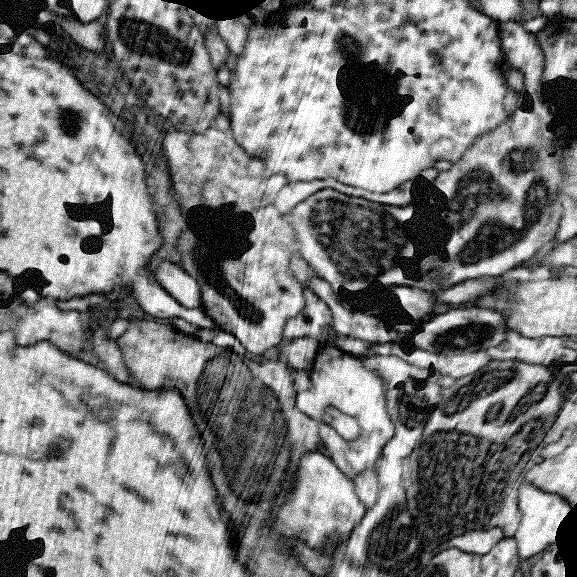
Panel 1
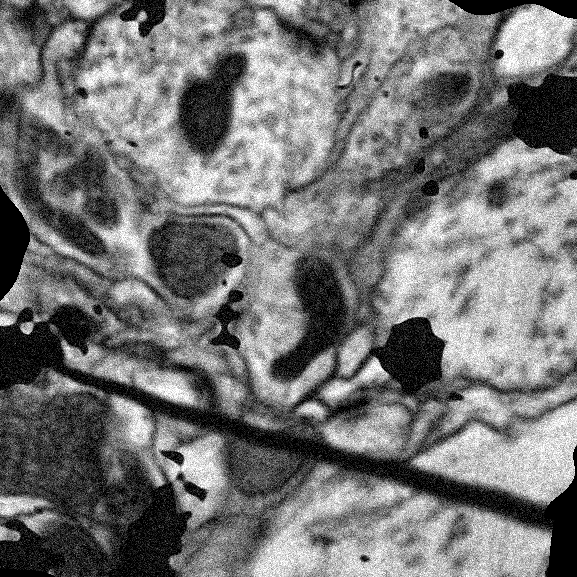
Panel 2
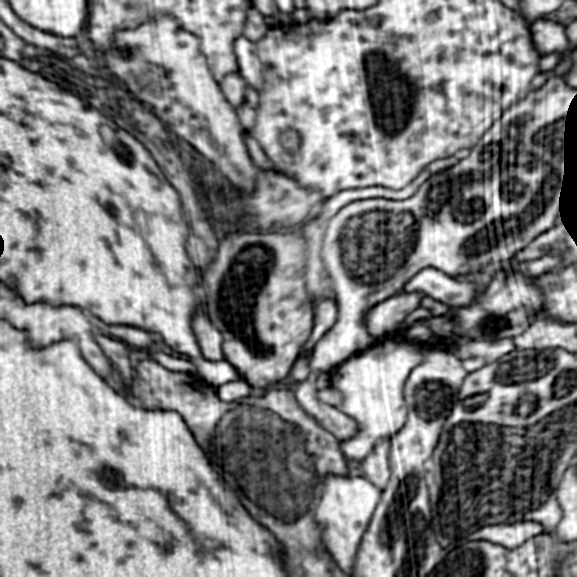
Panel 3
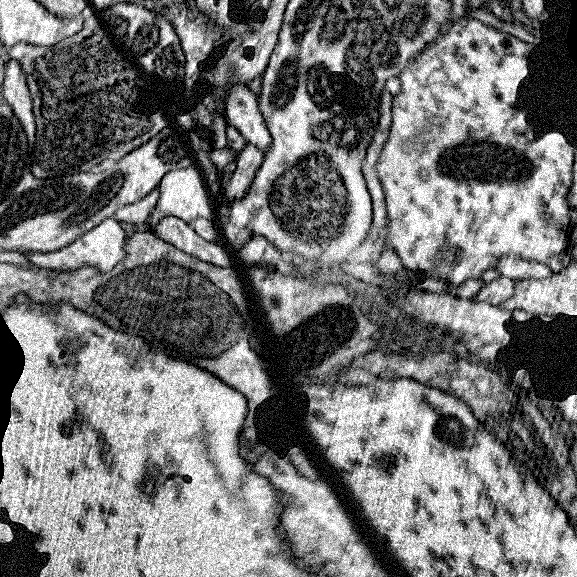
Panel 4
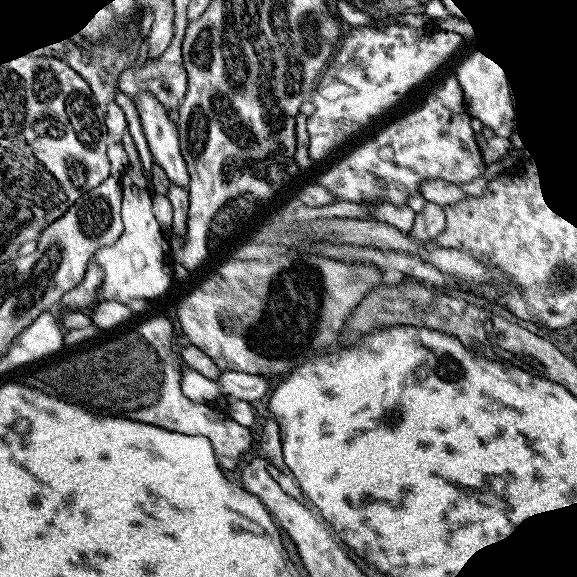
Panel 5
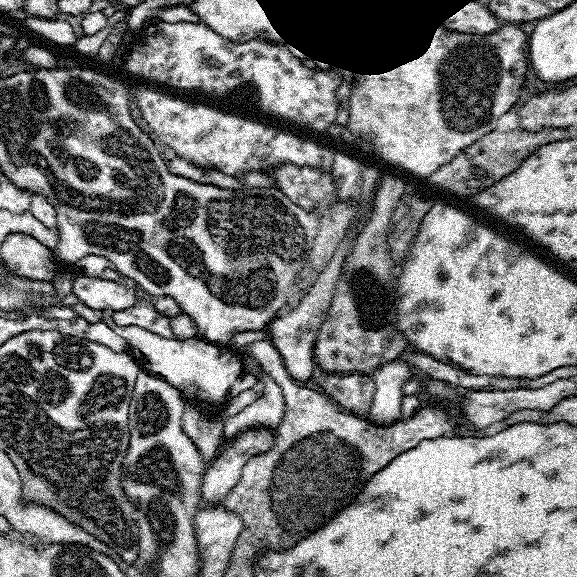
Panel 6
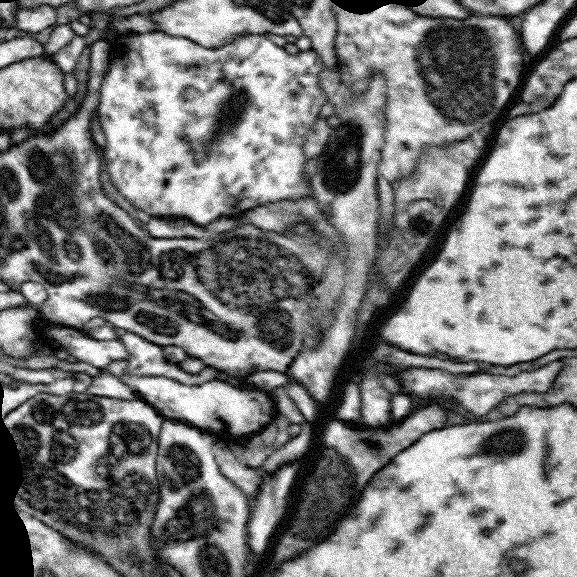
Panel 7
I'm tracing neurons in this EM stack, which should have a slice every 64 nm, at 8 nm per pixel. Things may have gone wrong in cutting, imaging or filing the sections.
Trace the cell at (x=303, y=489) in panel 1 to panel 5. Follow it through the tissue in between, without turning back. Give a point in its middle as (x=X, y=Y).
(x=41, y=344)

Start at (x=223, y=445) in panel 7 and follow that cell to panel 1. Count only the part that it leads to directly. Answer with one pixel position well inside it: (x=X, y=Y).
(x=366, y=486)

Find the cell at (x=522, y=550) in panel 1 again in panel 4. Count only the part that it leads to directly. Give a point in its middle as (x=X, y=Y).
(x=19, y=19)

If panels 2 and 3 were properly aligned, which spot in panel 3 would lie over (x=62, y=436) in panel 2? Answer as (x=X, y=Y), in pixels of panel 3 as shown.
(x=477, y=467)

